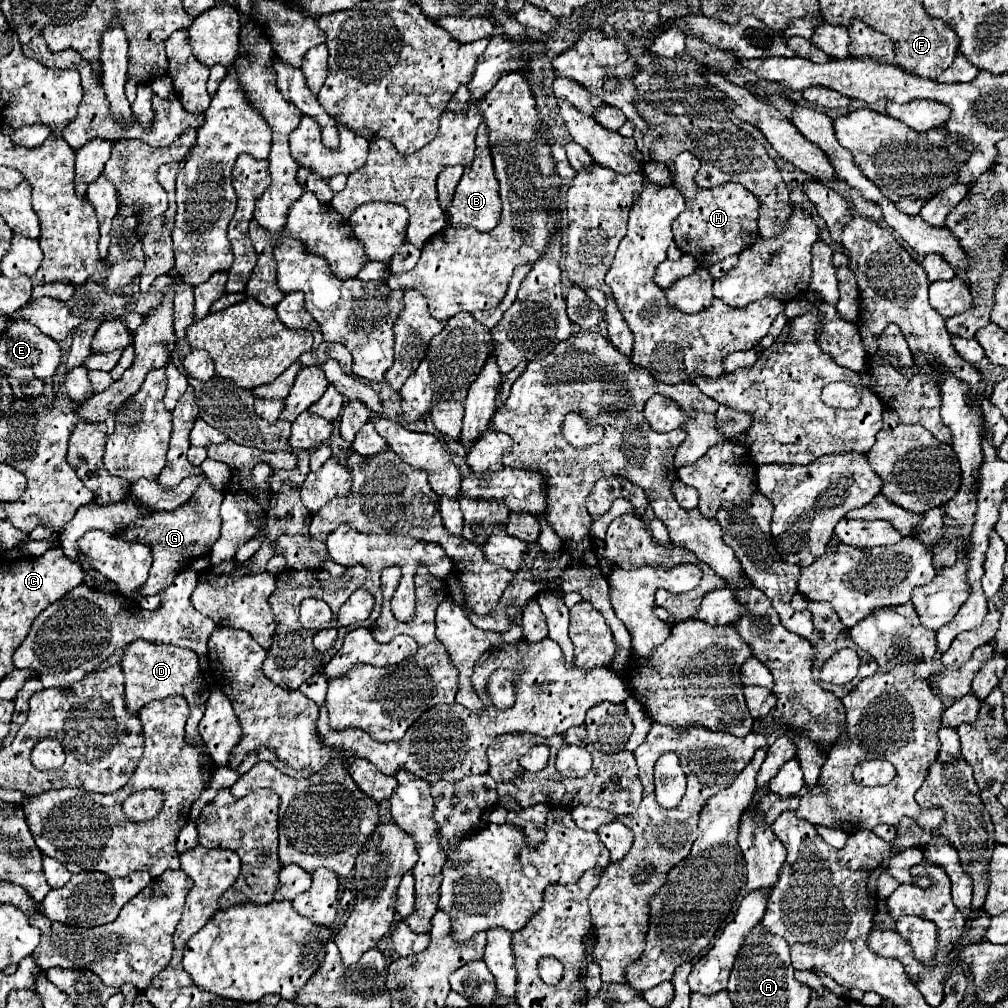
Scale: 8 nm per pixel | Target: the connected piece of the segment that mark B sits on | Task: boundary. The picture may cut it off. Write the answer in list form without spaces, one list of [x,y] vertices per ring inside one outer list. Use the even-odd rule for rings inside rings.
[[[481,124],[477,128],[477,150],[475,150],[475,158],[473,162],[465,168],[455,196],[453,196],[453,206],[447,210],[449,222],[455,226],[473,226],[481,232],[491,230],[499,220],[501,220],[501,198],[497,192],[499,184],[493,172],[493,158],[491,158],[491,148],[489,148],[489,130],[485,128],[485,124]]]

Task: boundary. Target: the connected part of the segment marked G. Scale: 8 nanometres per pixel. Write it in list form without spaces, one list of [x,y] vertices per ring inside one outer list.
[[[205,480],[197,488],[197,492],[189,500],[189,504],[181,506],[175,512],[155,512],[151,516],[139,518],[135,528],[129,526],[127,538],[149,544],[153,550],[153,566],[151,566],[149,578],[147,578],[145,586],[137,592],[137,596],[159,594],[163,588],[167,588],[173,582],[173,578],[185,568],[187,562],[191,564],[197,556],[205,556],[211,552],[211,546],[217,542],[219,532],[221,532],[221,516],[219,516],[221,502],[223,502],[223,494],[217,492],[215,488],[211,488],[209,482]]]

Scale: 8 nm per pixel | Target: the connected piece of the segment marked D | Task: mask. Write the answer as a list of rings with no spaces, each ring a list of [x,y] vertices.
[[[135,640],[133,644],[129,644],[121,660],[121,668],[125,672],[125,702],[129,712],[139,712],[139,708],[151,700],[161,700],[169,696],[185,696],[187,704],[191,706],[191,716],[185,726],[185,740],[189,744],[203,744],[197,732],[197,724],[203,718],[209,692],[207,692],[207,684],[205,684],[197,658],[199,656],[195,652],[189,652],[187,648],[171,646],[171,644],[155,644],[145,640]]]

